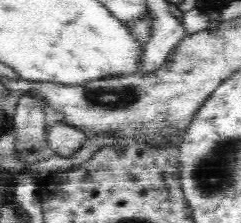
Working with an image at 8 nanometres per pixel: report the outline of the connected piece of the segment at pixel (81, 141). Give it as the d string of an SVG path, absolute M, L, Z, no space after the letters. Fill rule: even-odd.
M57 122L52 128L46 128L45 145L56 155L71 156L84 146L88 133L74 124Z

